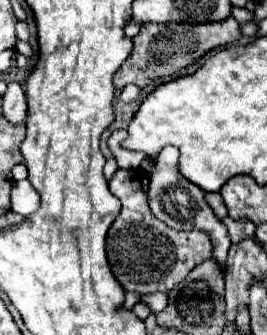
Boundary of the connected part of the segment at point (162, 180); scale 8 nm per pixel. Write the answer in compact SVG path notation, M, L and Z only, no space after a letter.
M172 145L164 147L156 159L152 159L152 169L148 173L150 177L150 185L148 185L148 203L150 203L150 209L152 213L162 221L166 223L168 227L172 229L192 229L192 227L198 227L202 231L206 231L210 237L212 237L212 245L214 245L214 261L222 265L226 265L226 255L228 255L228 249L230 249L230 237L228 237L228 231L224 229L222 221L214 215L214 211L208 207L208 203L204 201L204 191L200 187L196 187L194 183L190 183L186 177L180 175L180 169L178 169L178 157L180 157L180 151Z

